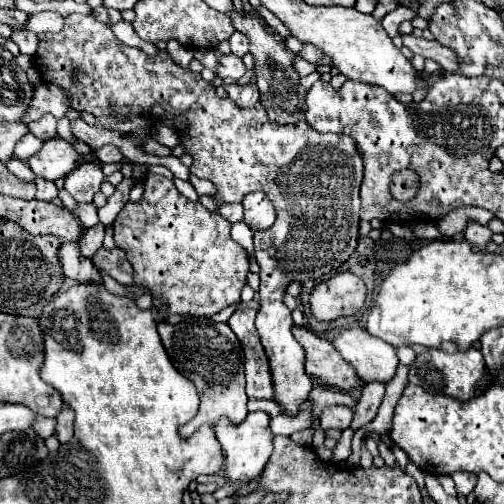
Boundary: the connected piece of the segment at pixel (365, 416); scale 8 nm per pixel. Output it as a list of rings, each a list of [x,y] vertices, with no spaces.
[[[367,382],[363,386],[363,392],[357,402],[353,422],[351,422],[353,430],[359,430],[361,426],[365,426],[367,422],[371,422],[375,418],[379,406],[381,406],[381,400],[385,396],[385,386],[387,386],[385,382]]]

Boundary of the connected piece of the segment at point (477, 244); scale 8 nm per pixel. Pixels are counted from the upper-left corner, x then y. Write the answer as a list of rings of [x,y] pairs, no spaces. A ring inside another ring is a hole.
[[[469,222],[465,230],[465,240],[473,246],[473,250],[485,250],[487,244],[491,242],[493,232],[487,226],[481,226],[477,222]]]

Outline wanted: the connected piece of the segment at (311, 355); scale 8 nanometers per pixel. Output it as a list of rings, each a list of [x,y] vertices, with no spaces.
[[[293,326],[293,336],[307,352],[305,370],[313,380],[347,392],[361,386],[359,374],[353,370],[349,362],[341,358],[341,354],[329,340],[315,336],[303,326]]]

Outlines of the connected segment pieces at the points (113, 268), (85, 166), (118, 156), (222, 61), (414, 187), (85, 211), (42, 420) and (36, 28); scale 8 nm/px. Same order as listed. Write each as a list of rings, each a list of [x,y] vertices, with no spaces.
[[[99,248],[97,254],[93,256],[93,262],[95,266],[105,268],[117,282],[133,284],[133,266],[125,258],[125,252],[121,252],[119,248],[113,248],[113,250]]]
[[[83,162],[65,178],[65,190],[77,202],[93,202],[93,196],[99,192],[103,182],[103,172],[93,162]]]
[[[113,144],[103,146],[103,148],[97,152],[97,156],[99,156],[99,160],[101,160],[103,164],[111,164],[111,162],[121,162],[121,160],[123,160],[121,150],[119,150],[117,146],[113,146]]]
[[[235,54],[229,56],[221,56],[219,58],[219,70],[217,76],[221,76],[227,82],[235,82],[245,74],[245,64],[241,58],[237,58]]]
[[[399,170],[393,174],[393,186],[391,192],[397,200],[411,200],[419,190],[419,174],[415,170]]]
[[[79,203],[73,210],[73,213],[78,218],[81,218],[81,222],[87,226],[87,224],[97,224],[99,218],[97,218],[97,208],[93,203]]]
[[[37,415],[33,422],[33,428],[38,436],[42,439],[47,439],[54,434],[56,427],[56,418],[45,417]]]
[[[45,11],[32,15],[23,30],[36,34],[47,32],[60,32],[64,26],[64,18],[57,12]]]

